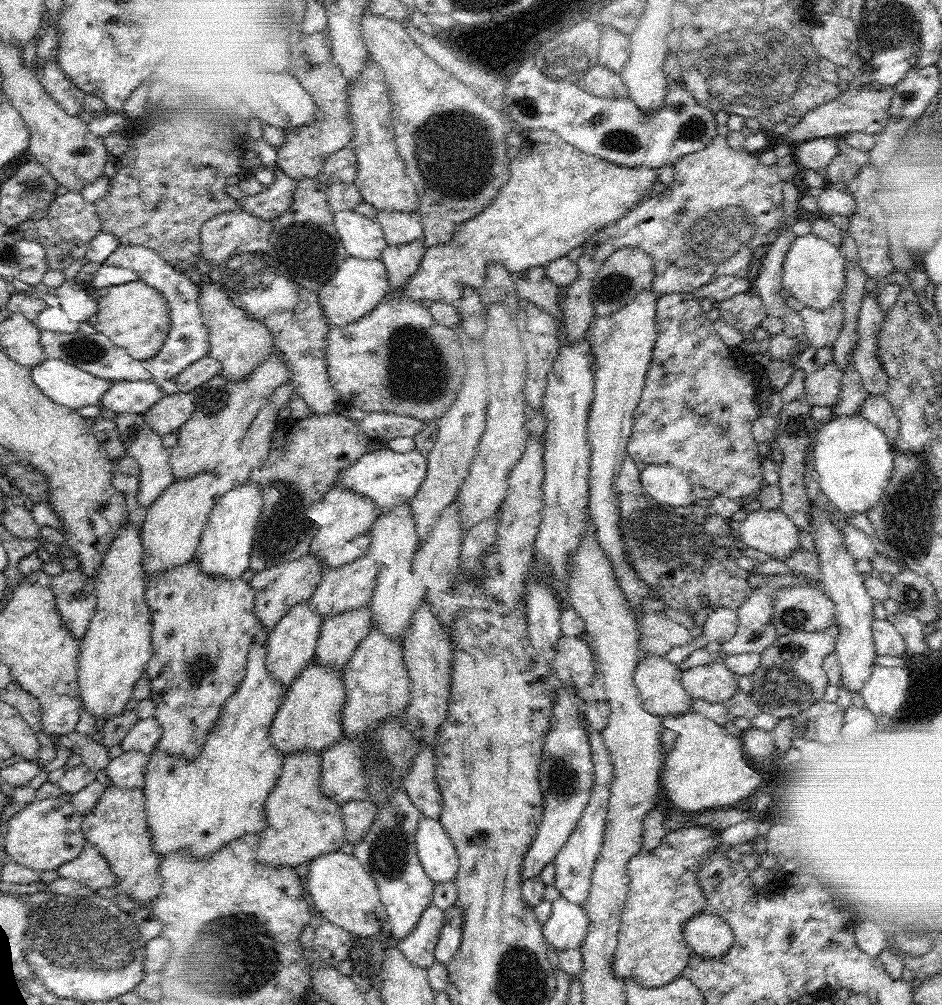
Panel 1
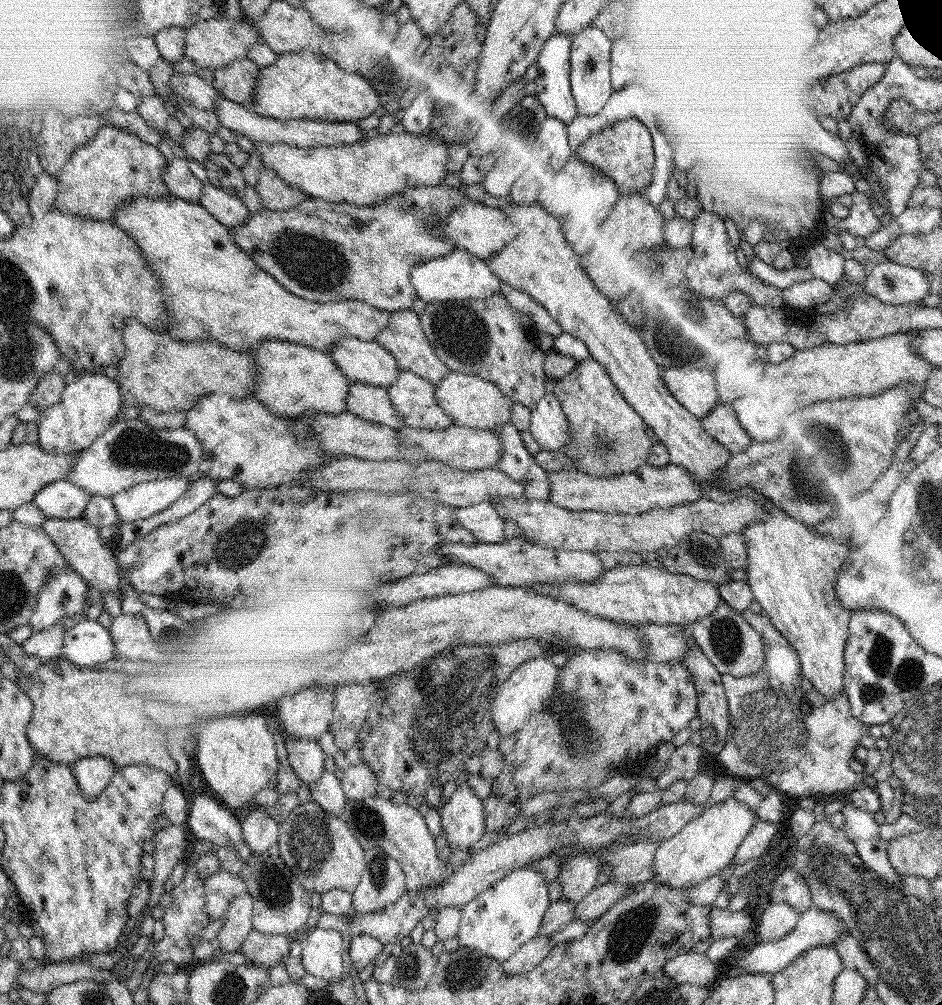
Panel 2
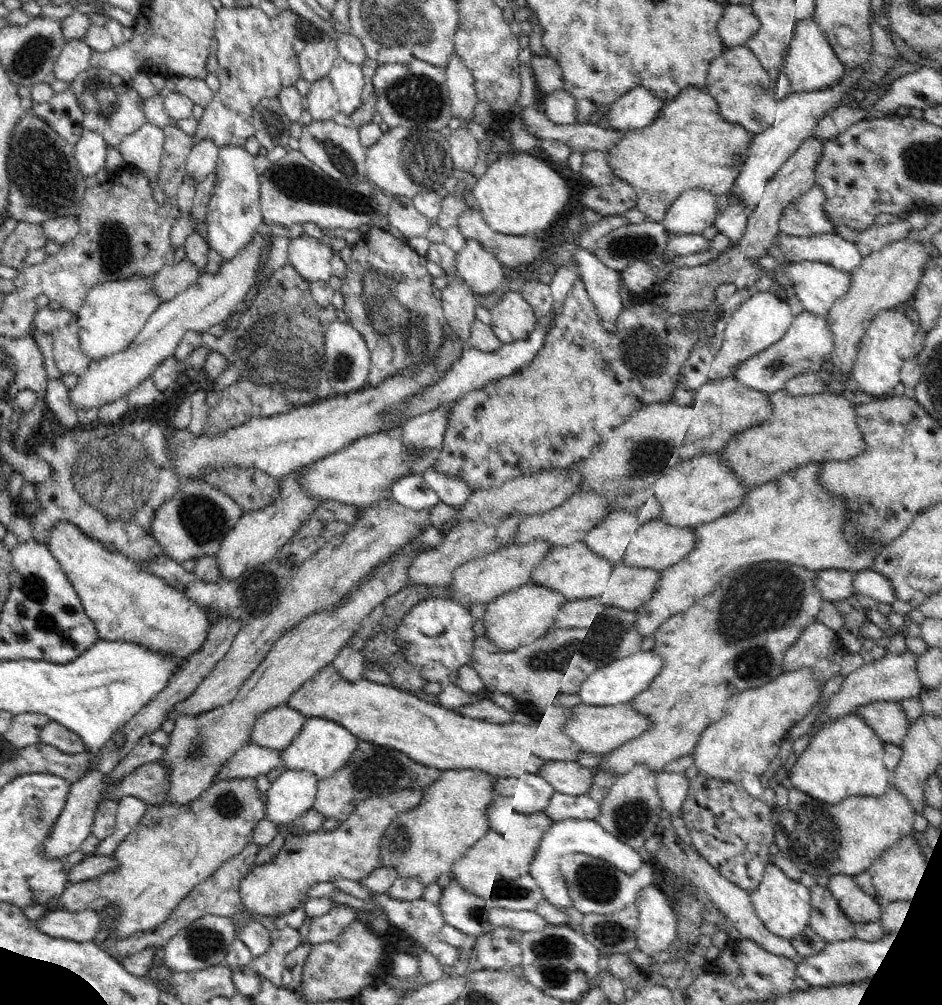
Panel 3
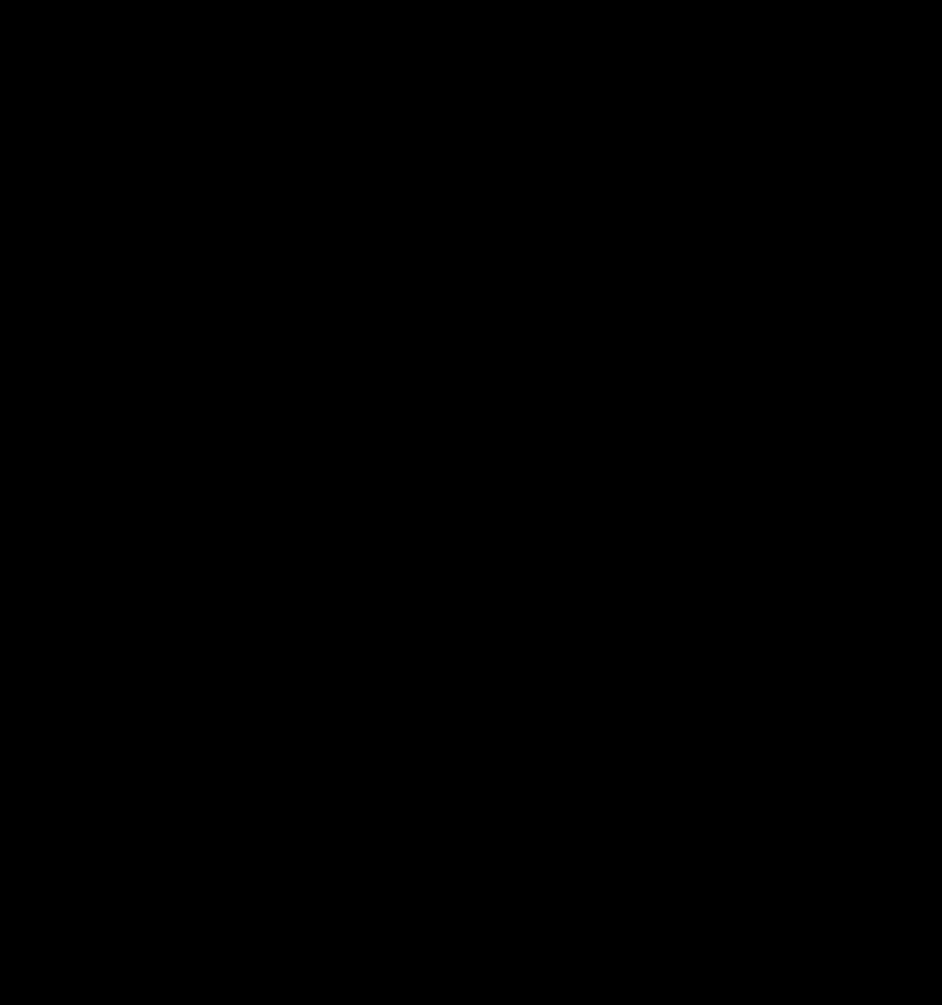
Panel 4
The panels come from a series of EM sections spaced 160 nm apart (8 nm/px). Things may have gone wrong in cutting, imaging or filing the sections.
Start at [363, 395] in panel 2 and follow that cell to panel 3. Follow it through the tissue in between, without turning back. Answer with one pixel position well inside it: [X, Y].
[618, 536]

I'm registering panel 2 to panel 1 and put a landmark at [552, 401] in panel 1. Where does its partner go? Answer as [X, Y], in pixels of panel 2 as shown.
[616, 571]

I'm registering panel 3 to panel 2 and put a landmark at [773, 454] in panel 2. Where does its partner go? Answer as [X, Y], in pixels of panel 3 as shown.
[243, 732]

